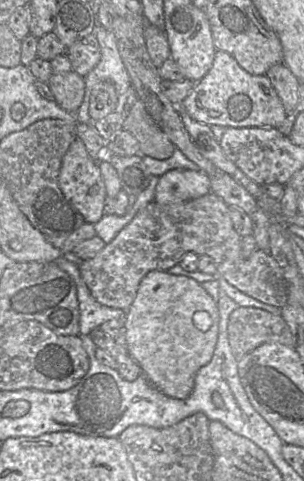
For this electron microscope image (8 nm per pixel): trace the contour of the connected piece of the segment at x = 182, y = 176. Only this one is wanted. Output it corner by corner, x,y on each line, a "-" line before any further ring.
173,169
159,178
154,202
175,204
196,199
211,192
209,176
203,171

